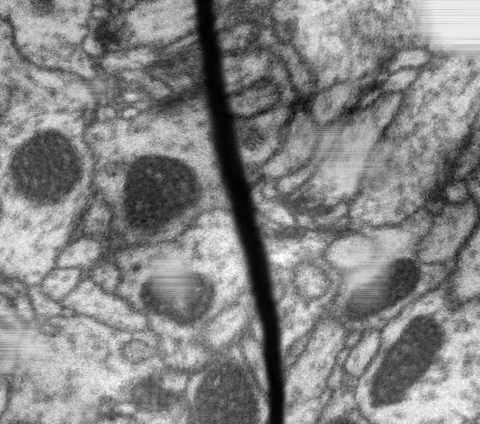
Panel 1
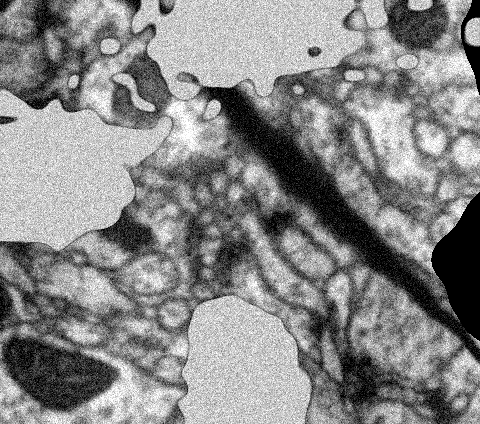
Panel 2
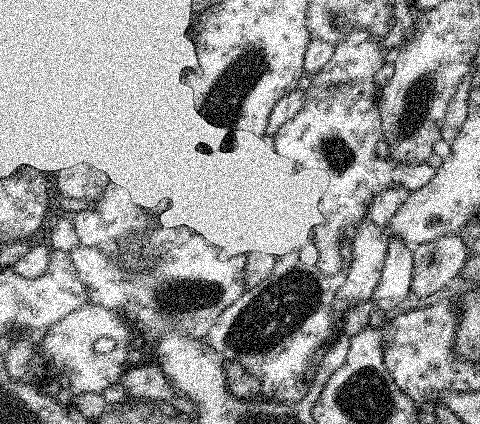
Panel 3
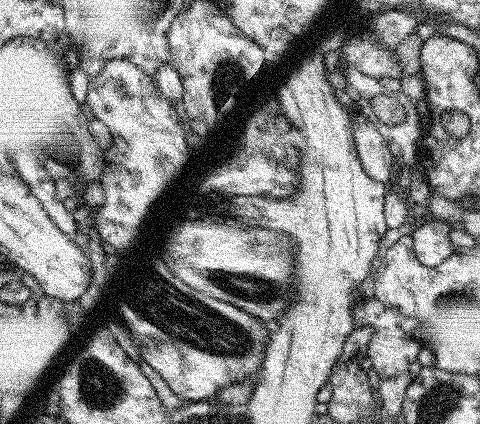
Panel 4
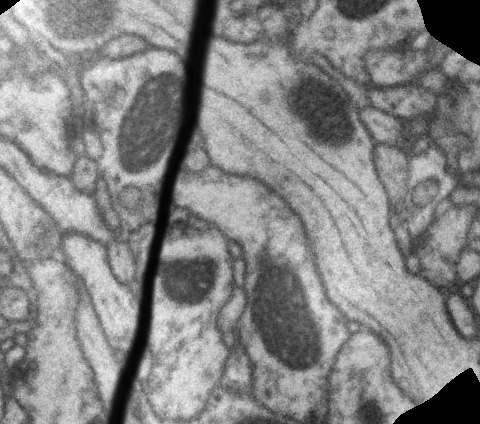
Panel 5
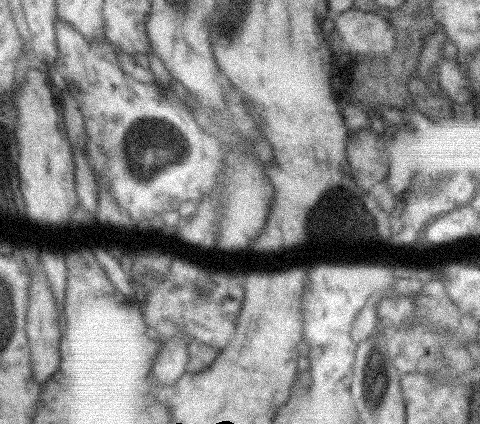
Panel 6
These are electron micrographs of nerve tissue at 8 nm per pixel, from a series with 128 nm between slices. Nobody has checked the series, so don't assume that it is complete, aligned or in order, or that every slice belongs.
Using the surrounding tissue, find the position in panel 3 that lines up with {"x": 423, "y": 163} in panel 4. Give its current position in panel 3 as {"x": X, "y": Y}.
{"x": 23, "y": 180}

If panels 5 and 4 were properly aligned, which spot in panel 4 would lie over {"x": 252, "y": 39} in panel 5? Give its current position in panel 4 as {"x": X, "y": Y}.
{"x": 367, "y": 328}

